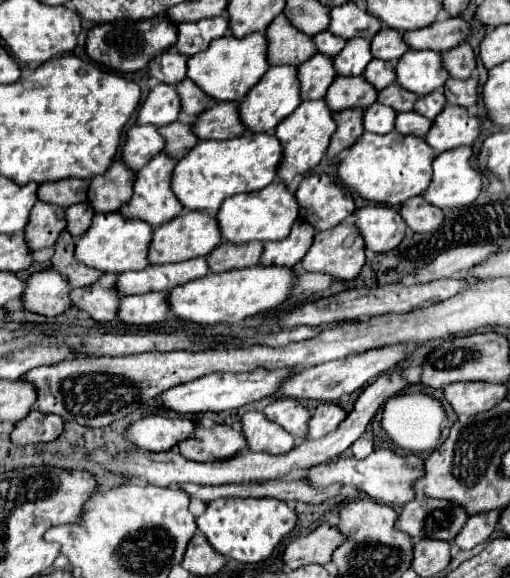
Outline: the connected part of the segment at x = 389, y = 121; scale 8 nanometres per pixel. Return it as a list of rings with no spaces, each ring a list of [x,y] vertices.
[[[376,102],[364,112],[364,128],[374,134],[388,134],[394,130],[394,118],[396,112],[392,108]]]

